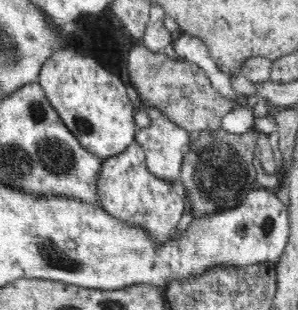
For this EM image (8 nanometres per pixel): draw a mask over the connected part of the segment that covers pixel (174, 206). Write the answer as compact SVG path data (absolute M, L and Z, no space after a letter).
M133 139L120 155L102 161L102 171L97 179L97 191L99 192L99 204L111 216L127 222L134 227L142 227L148 231L148 235L154 239L154 243L160 246L174 234L181 215L185 213L185 186L181 180L174 182L165 181L159 176L149 172L146 156L136 139Z

